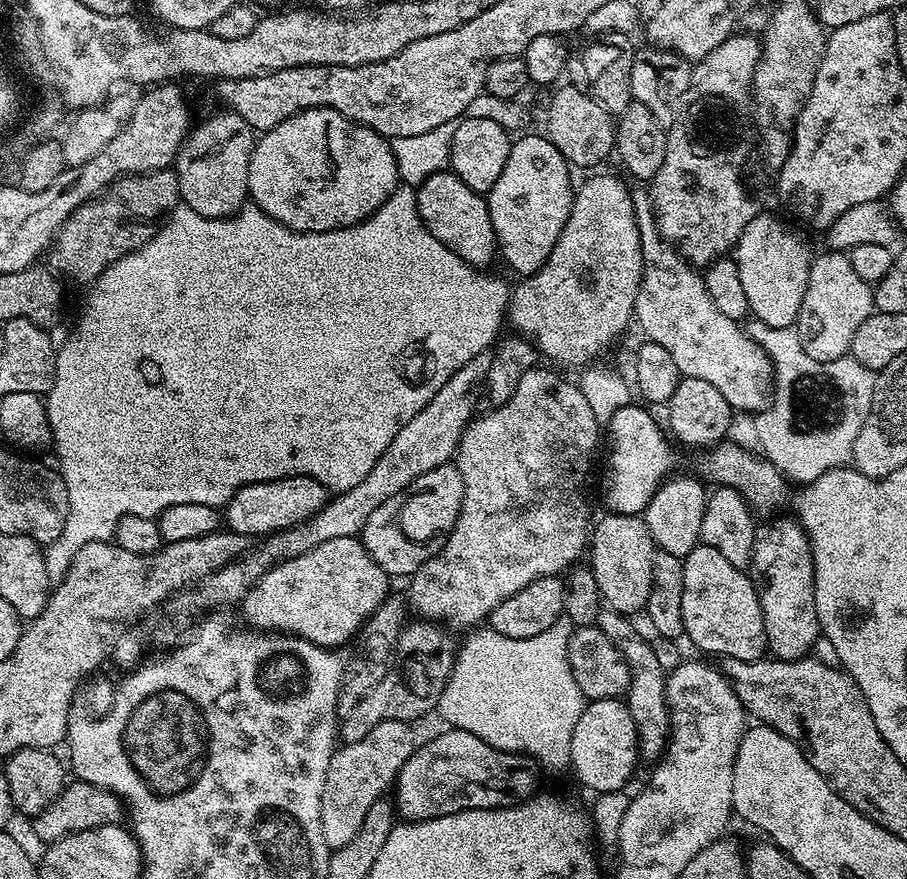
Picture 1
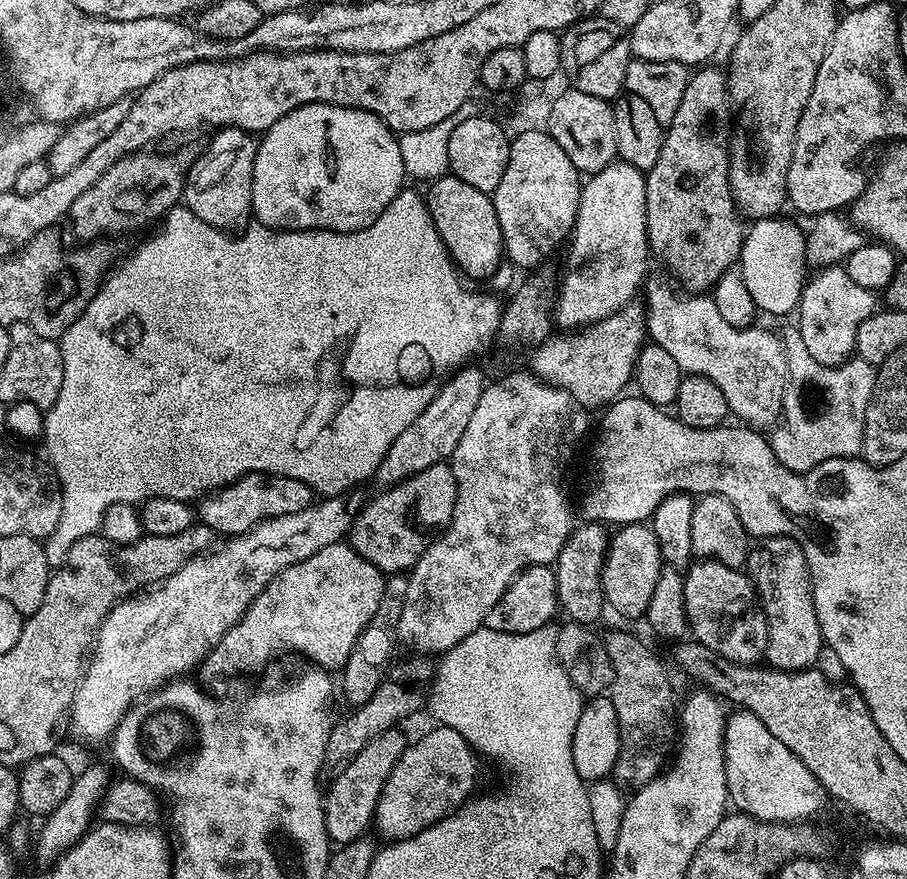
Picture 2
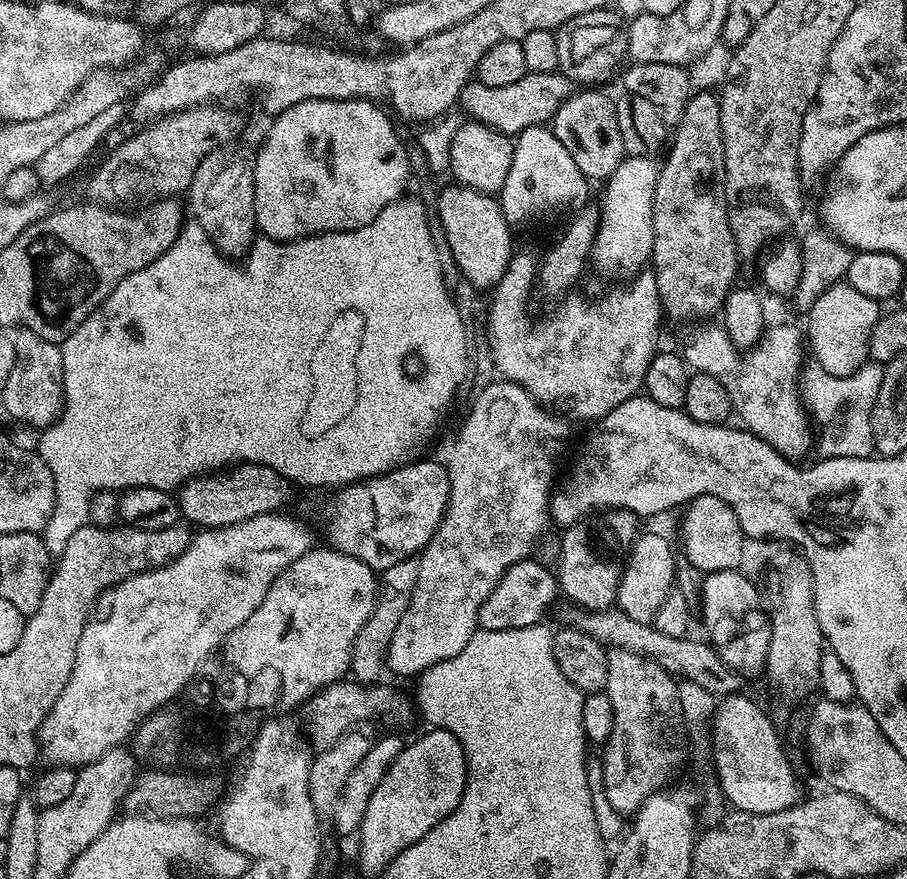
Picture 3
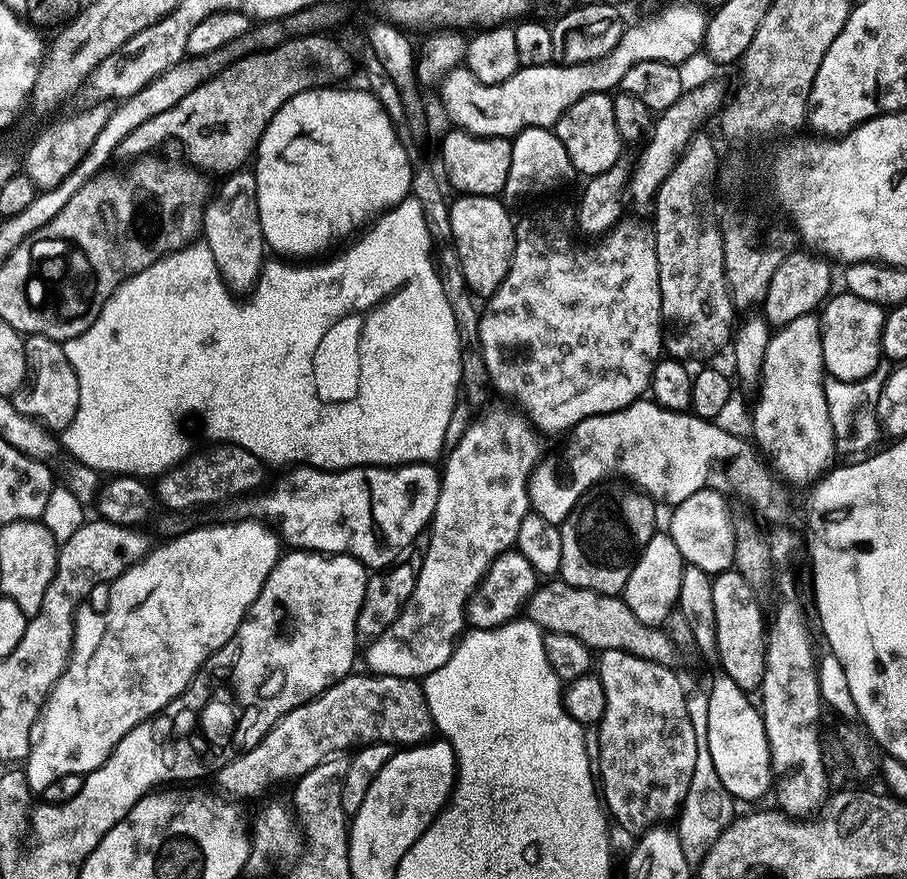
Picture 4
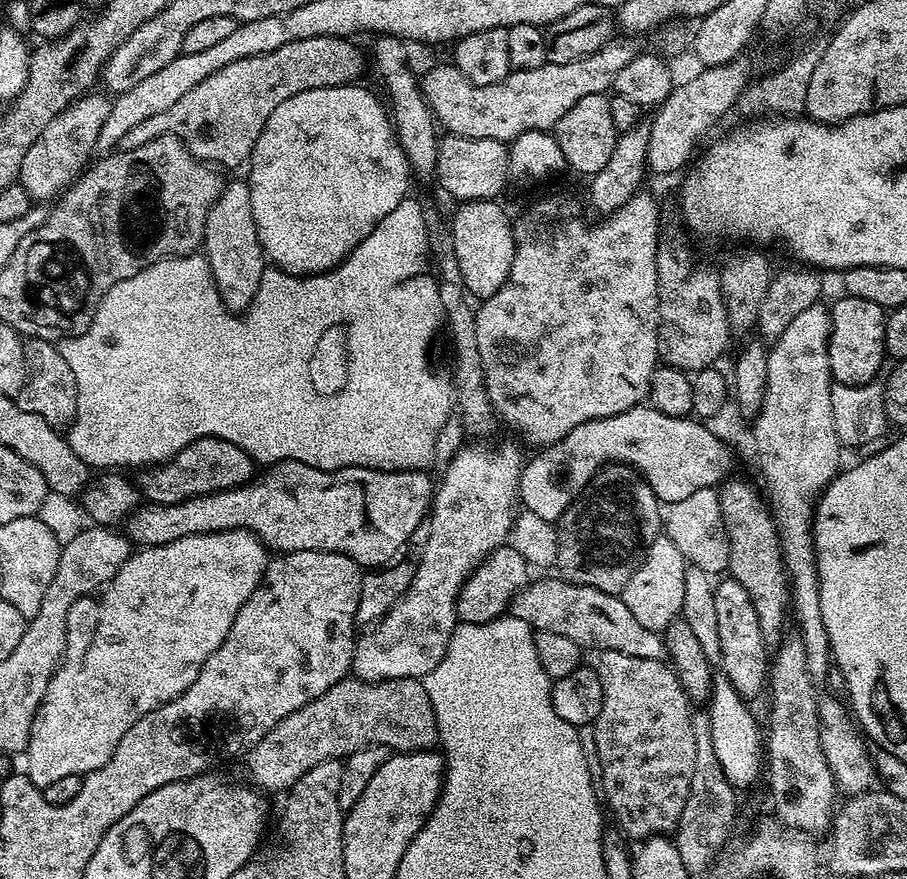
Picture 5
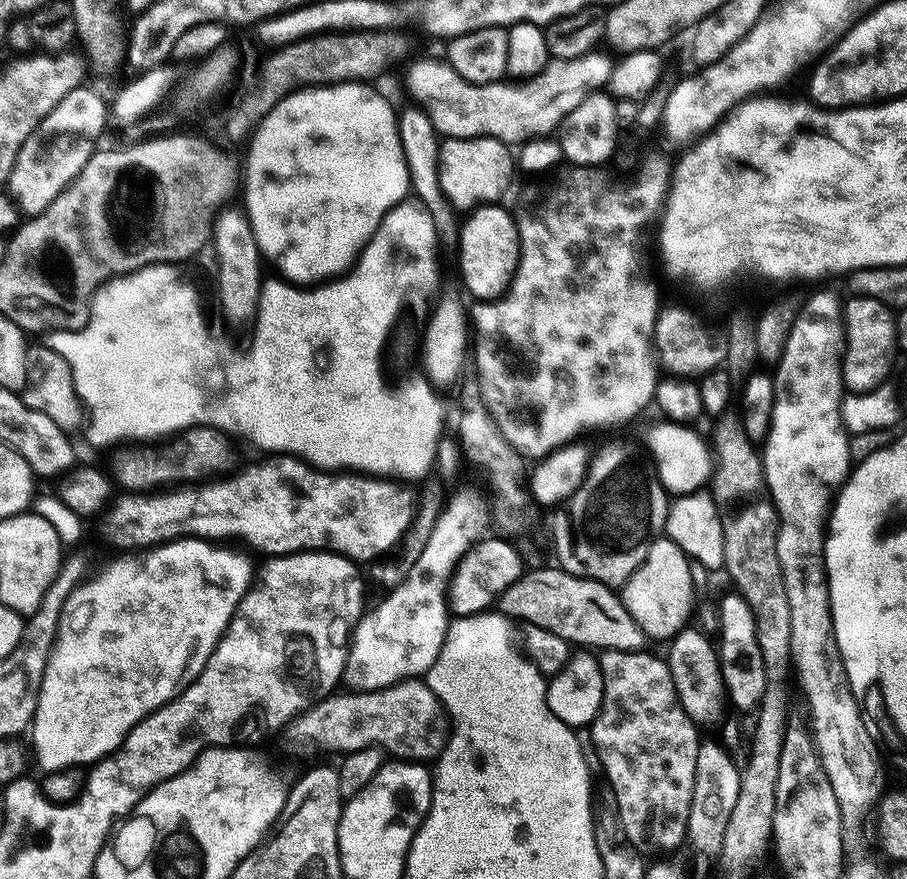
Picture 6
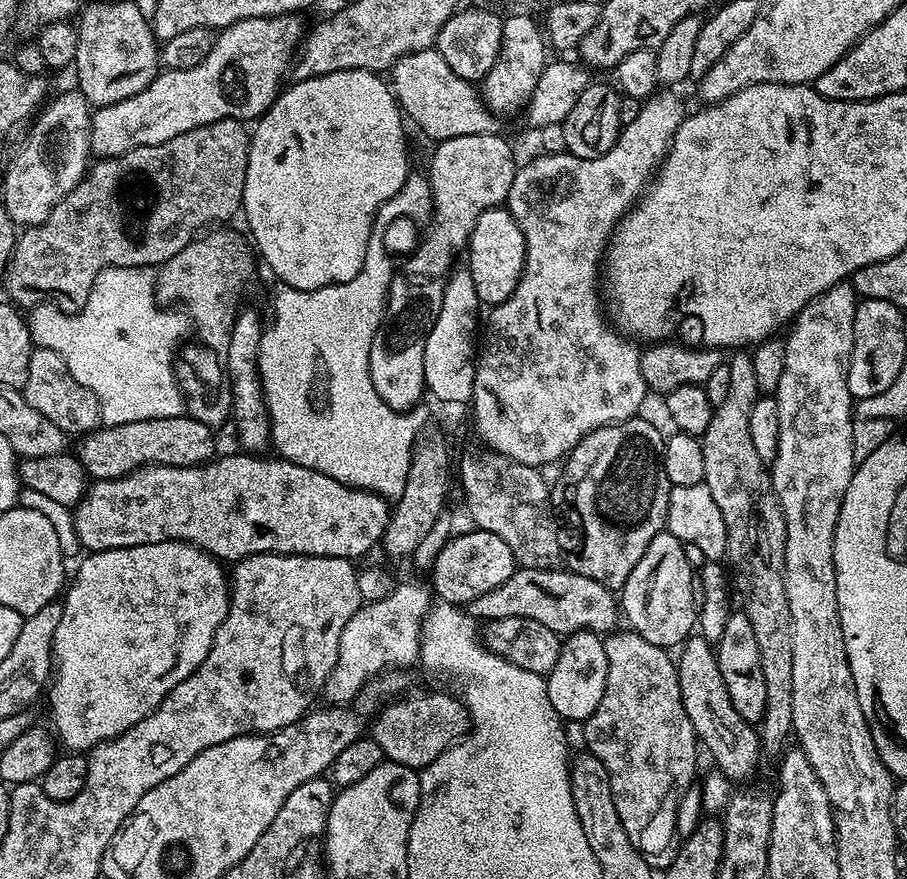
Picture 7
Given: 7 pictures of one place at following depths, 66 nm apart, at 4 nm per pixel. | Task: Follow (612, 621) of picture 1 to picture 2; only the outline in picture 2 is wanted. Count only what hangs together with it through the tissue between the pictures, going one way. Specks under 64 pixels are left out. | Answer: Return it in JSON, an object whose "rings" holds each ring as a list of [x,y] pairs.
{"rings":[[[612,632],[603,637],[603,642],[612,663],[610,699],[620,727],[618,762],[612,768],[612,776],[615,783],[635,790],[655,780],[665,767],[664,756],[673,755],[678,740],[678,704],[672,701],[670,672],[638,637]]]}

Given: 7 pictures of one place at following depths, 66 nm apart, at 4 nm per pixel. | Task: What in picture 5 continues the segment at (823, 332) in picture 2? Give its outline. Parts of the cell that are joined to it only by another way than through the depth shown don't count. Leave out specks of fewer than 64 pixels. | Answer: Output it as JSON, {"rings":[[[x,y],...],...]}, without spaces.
{"rings":[[[841,295],[836,305],[831,305],[832,333],[828,339],[828,357],[832,366],[832,379],[840,386],[859,386],[869,384],[881,375],[880,367],[886,361],[886,310],[874,302],[866,302],[866,298],[854,298]]]}

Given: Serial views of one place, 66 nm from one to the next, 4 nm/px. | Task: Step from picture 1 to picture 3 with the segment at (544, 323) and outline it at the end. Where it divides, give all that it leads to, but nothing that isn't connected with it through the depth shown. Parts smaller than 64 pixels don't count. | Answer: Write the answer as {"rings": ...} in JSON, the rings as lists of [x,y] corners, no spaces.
{"rings":[[[625,155],[622,163],[612,171],[604,188],[604,201],[598,204],[598,223],[596,237],[592,243],[590,264],[597,268],[604,276],[616,280],[612,282],[624,282],[637,275],[651,261],[652,247],[654,246],[654,190],[656,179],[660,173],[657,161],[651,155],[629,156]]]}

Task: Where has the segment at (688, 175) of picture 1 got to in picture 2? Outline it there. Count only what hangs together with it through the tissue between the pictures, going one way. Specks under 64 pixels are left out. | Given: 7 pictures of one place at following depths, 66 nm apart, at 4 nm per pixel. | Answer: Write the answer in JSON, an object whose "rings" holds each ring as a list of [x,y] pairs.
{"rings":[[[701,67],[689,75],[682,106],[678,106],[678,114],[674,114],[672,123],[667,125],[661,156],[646,172],[648,247],[653,253],[660,252],[665,266],[676,275],[675,283],[692,294],[707,293],[722,274],[737,267],[746,231],[745,225],[740,225],[742,217],[736,211],[728,173],[728,153],[734,135],[734,101],[728,93],[727,75],[712,67]]]}

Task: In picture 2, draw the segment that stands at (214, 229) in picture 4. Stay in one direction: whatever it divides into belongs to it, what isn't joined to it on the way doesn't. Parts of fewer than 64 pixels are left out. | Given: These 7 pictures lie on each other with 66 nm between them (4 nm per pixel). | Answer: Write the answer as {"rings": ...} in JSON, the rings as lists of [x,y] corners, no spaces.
{"rings":[[[231,126],[213,132],[216,133],[205,146],[204,153],[189,163],[182,200],[202,222],[215,228],[240,230],[252,216],[252,171],[258,140],[253,133]]]}

